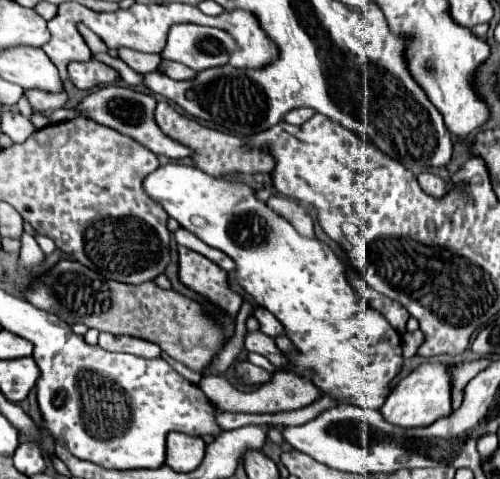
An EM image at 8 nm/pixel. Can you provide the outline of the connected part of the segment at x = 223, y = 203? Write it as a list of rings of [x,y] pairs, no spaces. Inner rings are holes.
[[[169,163],[149,173],[143,181],[145,193],[159,203],[169,217],[177,219],[181,227],[197,235],[203,243],[217,247],[237,263],[239,285],[255,299],[257,305],[269,309],[281,323],[287,323],[287,337],[295,345],[295,353],[289,355],[297,373],[313,369],[313,383],[327,395],[357,403],[363,409],[379,409],[389,395],[389,383],[399,373],[401,337],[389,321],[353,291],[345,279],[345,267],[337,255],[319,239],[307,239],[299,235],[293,225],[273,213],[263,201],[255,199],[247,185],[231,179],[215,179],[193,165]]]

